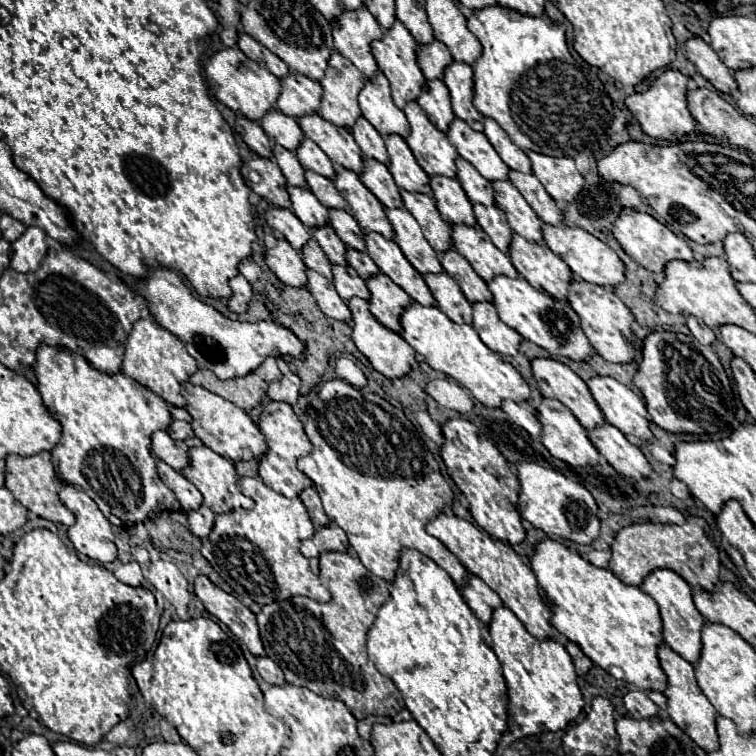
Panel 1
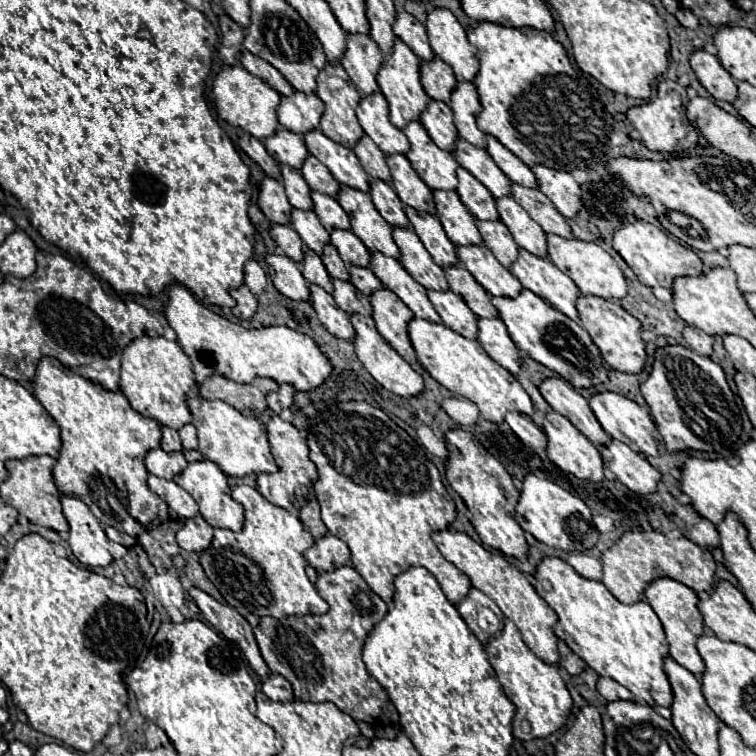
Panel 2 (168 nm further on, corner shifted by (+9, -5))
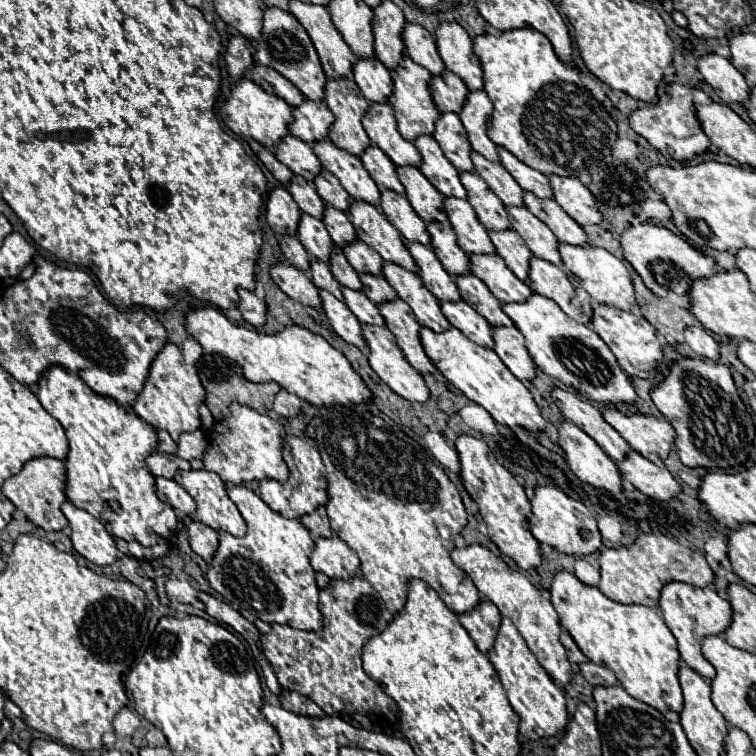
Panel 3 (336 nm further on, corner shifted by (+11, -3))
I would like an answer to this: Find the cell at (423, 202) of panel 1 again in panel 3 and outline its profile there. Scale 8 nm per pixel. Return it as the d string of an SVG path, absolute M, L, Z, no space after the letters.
M430 222L428 232L432 234L432 248L442 262L444 270L450 276L464 276L470 274L470 258L468 254L456 244L456 234L448 224Z

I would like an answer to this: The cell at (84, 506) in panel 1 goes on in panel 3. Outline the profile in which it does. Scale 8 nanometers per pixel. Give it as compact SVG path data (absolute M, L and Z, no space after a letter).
M68 500L62 504L62 512L70 522L72 528L70 540L80 556L84 556L88 562L96 566L108 566L116 560L118 548L114 544L114 538L108 534L100 520L72 506Z

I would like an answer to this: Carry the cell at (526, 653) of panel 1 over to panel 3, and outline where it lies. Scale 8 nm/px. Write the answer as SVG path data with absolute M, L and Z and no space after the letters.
M502 618L496 642L494 642L492 650L488 652L488 660L492 662L494 670L498 672L498 678L508 694L512 708L520 716L520 734L522 736L526 736L530 740L548 738L548 736L558 734L566 726L568 712L566 712L564 692L554 684L554 680L538 664L536 656L530 652L530 648L526 646L524 638L518 634L518 630L510 618Z

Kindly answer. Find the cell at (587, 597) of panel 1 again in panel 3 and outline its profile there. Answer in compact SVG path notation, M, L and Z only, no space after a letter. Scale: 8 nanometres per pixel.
M566 570L554 576L550 600L560 616L560 624L570 632L578 648L592 662L610 668L630 696L660 712L682 712L684 700L678 682L680 652L674 634L656 610L640 604L618 604L606 598L598 588L582 584Z

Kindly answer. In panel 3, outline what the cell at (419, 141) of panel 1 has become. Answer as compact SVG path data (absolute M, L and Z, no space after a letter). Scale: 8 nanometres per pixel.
M420 136L416 138L414 146L422 154L420 172L430 180L434 188L438 188L444 196L456 196L456 198L468 198L466 188L460 182L458 170L450 164L448 158L444 158L442 148L432 136Z

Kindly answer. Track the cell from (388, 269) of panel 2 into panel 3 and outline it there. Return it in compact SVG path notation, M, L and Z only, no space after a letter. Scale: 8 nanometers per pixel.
M386 262L384 264L384 278L388 284L398 292L398 296L414 310L418 322L434 332L446 332L450 328L450 322L440 310L440 302L432 292L424 286L418 274L412 274L404 270L398 264Z

